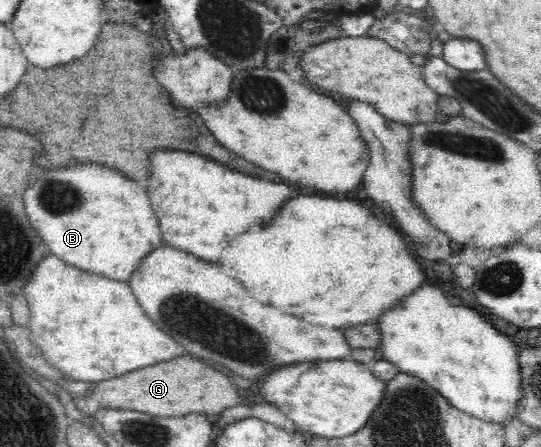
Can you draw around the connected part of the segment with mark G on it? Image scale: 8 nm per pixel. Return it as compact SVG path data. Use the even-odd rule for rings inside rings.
M177 357L157 367L147 367L107 381L100 381L92 391L99 408L129 409L146 413L155 417L183 417L185 413L201 413L201 415L217 415L229 407L241 403L241 395L237 387L229 381L227 375L215 371L213 367L193 359L193 357Z

